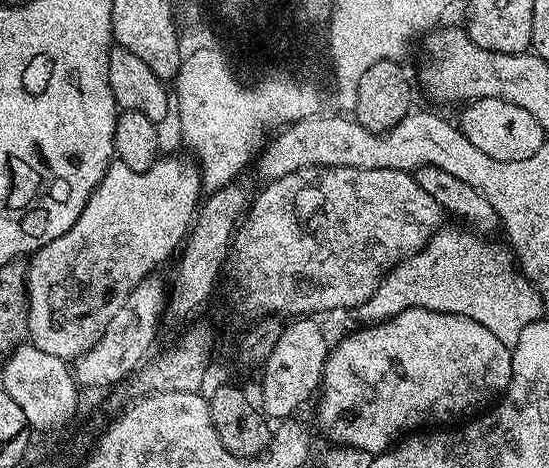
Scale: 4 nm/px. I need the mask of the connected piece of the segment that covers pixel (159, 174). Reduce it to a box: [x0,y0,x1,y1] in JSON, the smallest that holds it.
[26,155,203,363]

